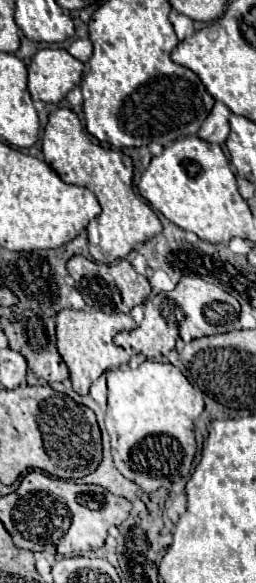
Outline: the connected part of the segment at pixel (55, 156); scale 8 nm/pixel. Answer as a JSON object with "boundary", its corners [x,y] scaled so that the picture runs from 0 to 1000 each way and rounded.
{"boundary":[[[242,184],[188,197],[188,214],[168,221],[160,242],[172,276],[227,297],[227,304],[250,314],[328,317],[352,324],[398,355],[398,365],[336,391],[352,437],[375,448],[438,451],[453,444],[484,444],[531,417],[578,413],[633,400],[617,369],[516,328],[516,273],[477,259],[367,249],[336,235],[320,211],[281,187]]]}

